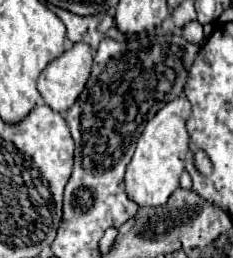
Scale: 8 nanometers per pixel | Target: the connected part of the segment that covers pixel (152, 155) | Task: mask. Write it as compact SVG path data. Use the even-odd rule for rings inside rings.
M185 96L167 102L145 126L131 164L125 174L125 190L139 206L163 206L169 196L179 188L179 176L183 172L183 160L189 146L185 122L191 116L191 104Z

